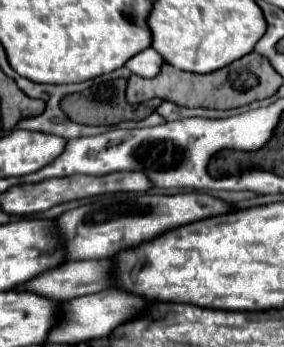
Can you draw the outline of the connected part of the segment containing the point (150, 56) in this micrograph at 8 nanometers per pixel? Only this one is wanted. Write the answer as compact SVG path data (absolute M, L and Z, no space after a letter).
M146 48L140 54L132 56L124 66L142 78L154 78L160 72L160 66L164 64L162 56L154 48Z

